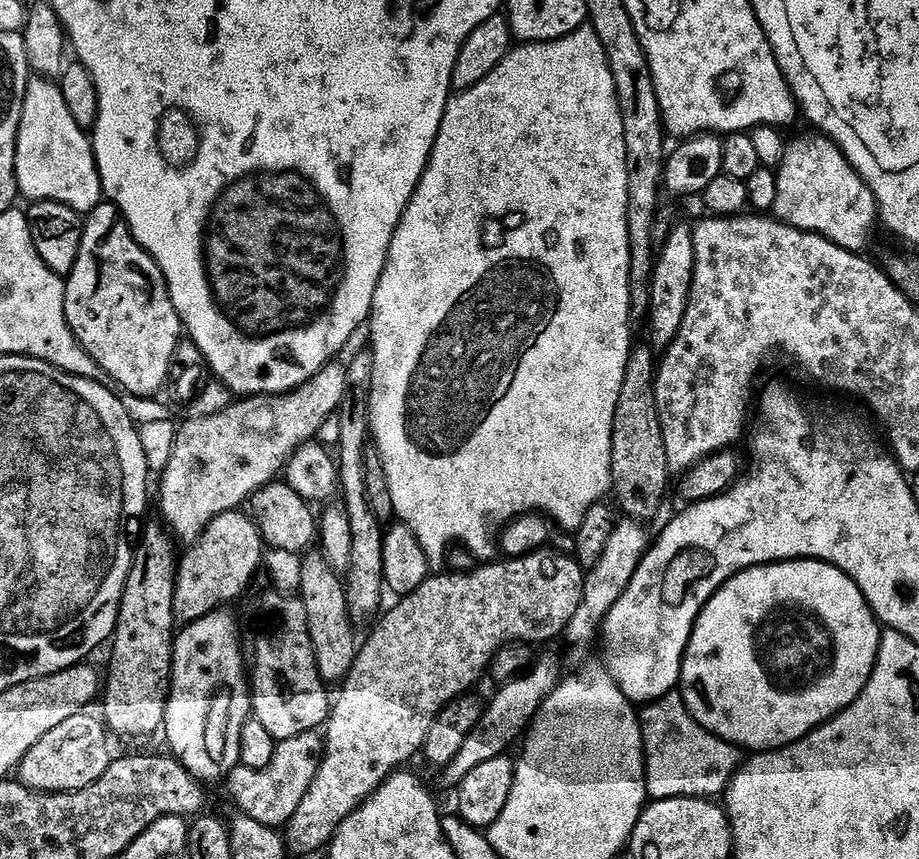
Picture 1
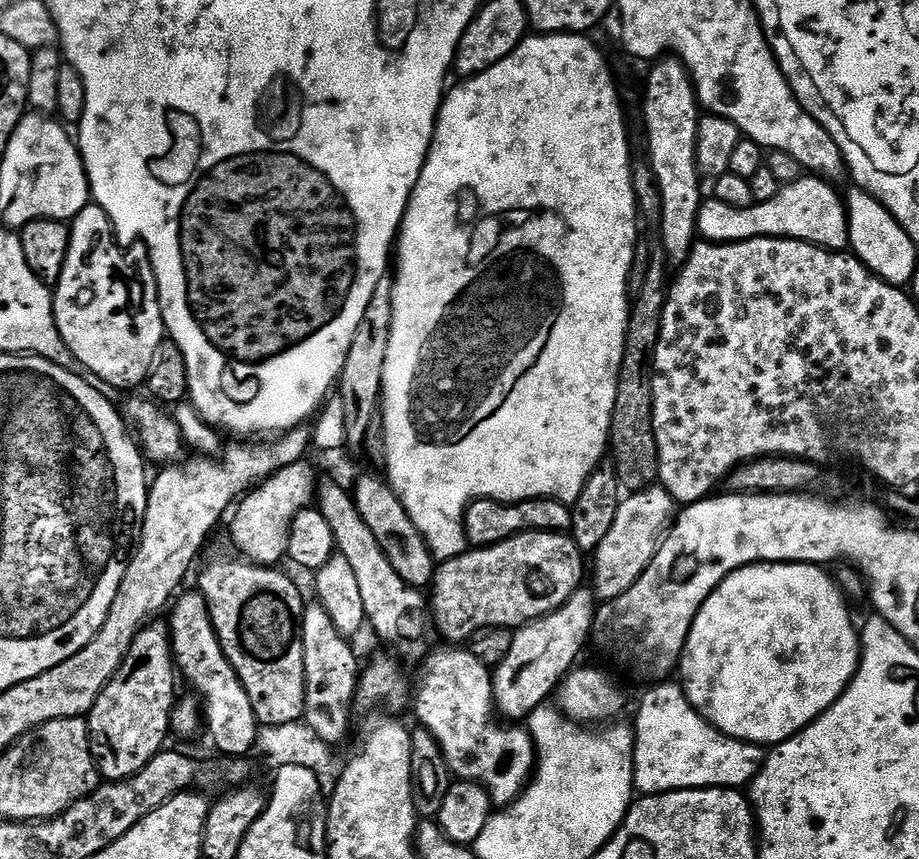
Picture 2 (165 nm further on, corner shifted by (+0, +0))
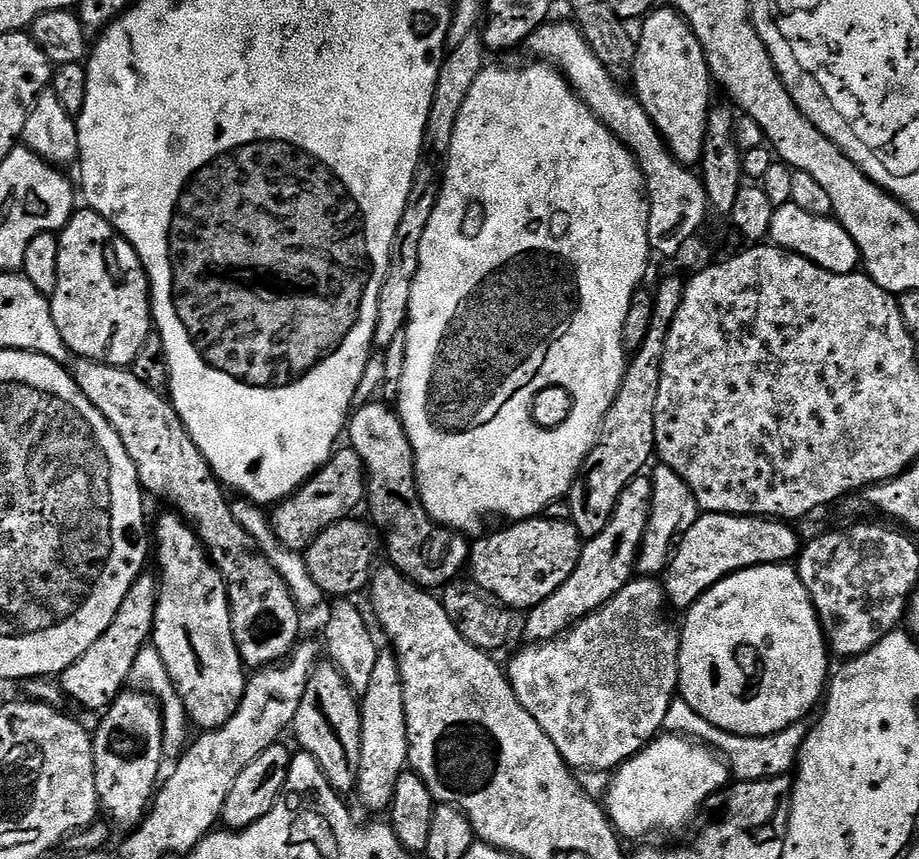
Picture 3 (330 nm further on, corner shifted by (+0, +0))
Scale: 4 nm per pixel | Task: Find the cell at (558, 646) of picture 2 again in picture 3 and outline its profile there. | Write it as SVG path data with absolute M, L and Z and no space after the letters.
M641 474L622 490L618 498L618 506L602 534L591 537L581 547L578 566L574 566L574 574L550 594L538 606L527 613L528 621L524 624L524 632L532 642L553 640L568 629L574 627L582 618L597 612L610 598L618 594L633 579L638 568L640 543L650 518L652 509L652 481L647 475Z

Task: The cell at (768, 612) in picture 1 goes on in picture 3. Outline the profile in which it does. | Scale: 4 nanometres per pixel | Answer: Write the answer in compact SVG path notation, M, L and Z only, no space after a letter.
M791 563L759 564L753 568L744 568L741 572L732 572L726 579L718 581L708 592L703 592L696 603L687 609L688 616L680 628L680 683L678 685L679 699L694 709L706 722L724 732L731 732L733 736L769 736L778 734L800 721L805 721L812 712L812 707L821 703L830 683L830 645L824 634L824 626L816 615L816 608L812 605L810 594L802 582L799 572Z

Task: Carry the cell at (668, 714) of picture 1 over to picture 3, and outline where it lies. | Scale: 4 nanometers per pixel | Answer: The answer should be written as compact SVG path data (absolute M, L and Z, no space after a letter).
M674 698L670 702L670 710L666 710L664 728L669 733L699 740L711 746L717 753L723 754L730 765L731 775L737 781L773 780L775 776L788 776L800 758L800 747L804 744L809 729L805 721L800 721L778 734L733 736L731 732L724 732L720 728L715 728L710 722L706 722L706 718L699 716L685 700L679 698Z

